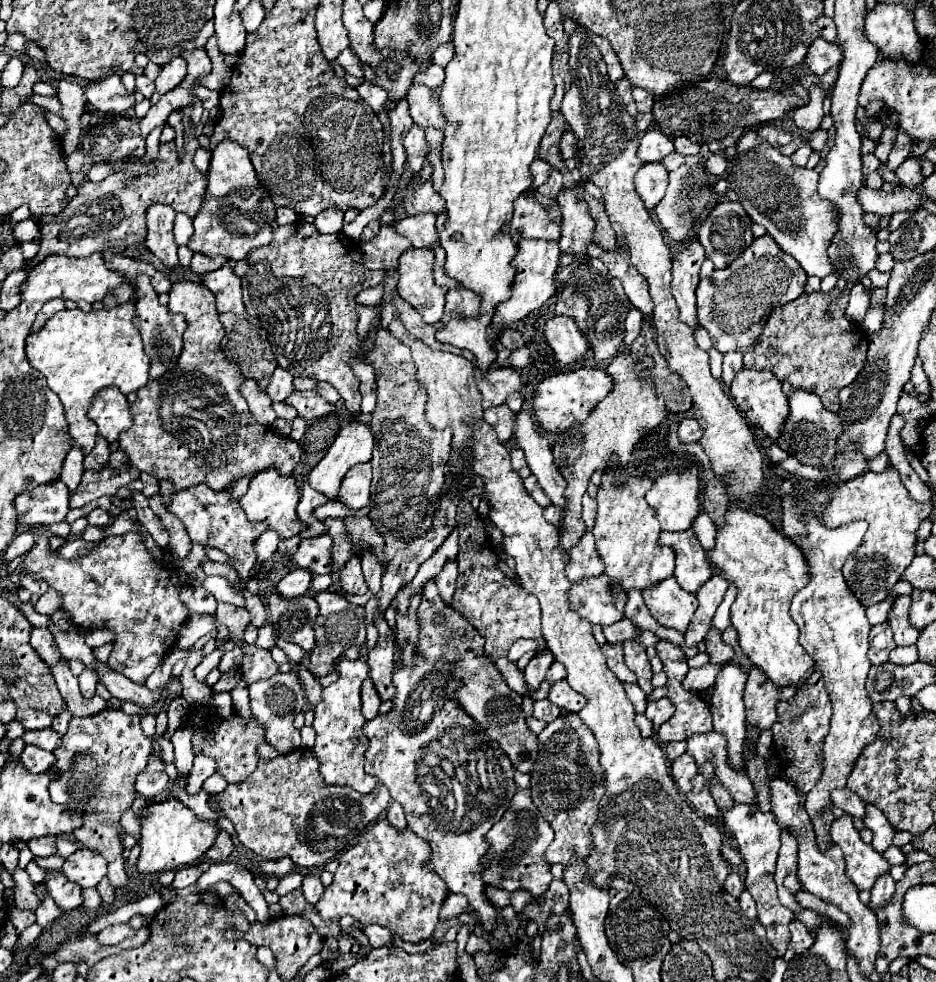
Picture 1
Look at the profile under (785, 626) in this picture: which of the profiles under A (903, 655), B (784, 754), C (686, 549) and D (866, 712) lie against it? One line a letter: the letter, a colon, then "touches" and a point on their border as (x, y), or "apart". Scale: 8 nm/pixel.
A: apart
B: touches (808, 678)
C: touches (710, 561)
D: touches (795, 595)

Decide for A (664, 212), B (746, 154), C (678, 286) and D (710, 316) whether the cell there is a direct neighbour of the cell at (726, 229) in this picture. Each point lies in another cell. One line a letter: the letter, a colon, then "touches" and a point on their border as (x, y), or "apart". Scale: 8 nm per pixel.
A: touches (704, 220)
B: touches (746, 211)
C: touches (702, 246)
D: touches (736, 257)

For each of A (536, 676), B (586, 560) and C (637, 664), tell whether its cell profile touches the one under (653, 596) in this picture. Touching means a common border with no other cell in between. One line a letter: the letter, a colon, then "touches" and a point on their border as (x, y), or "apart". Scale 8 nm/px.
A: apart
B: apart
C: apart

